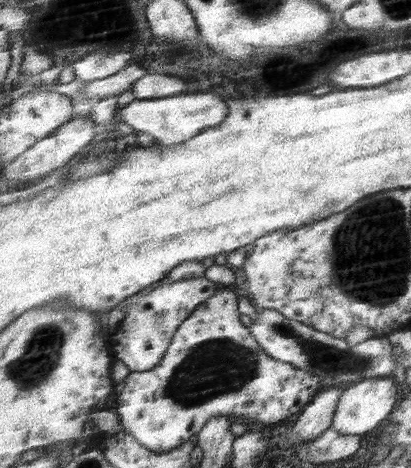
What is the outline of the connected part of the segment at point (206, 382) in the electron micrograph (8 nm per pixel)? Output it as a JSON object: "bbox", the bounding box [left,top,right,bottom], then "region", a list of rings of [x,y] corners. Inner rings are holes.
{"bbox":[117,287,319,451],"region":[[[223,287],[187,319],[177,332],[167,356],[153,370],[132,372],[125,380],[117,400],[124,430],[156,451],[171,451],[201,433],[209,420],[227,416],[245,422],[245,418],[261,424],[277,424],[305,408],[316,398],[319,375],[300,369],[293,363],[277,360],[263,349],[252,330],[241,320],[239,294]]]}

